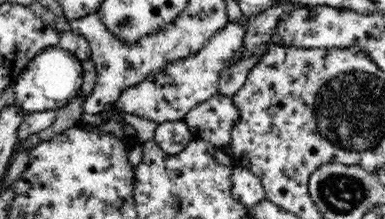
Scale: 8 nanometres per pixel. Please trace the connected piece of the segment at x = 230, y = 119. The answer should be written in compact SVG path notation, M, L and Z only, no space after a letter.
M218 93L212 99L196 105L184 117L184 123L190 127L192 139L204 139L216 147L224 147L230 143L230 135L238 119L240 111L234 99Z

